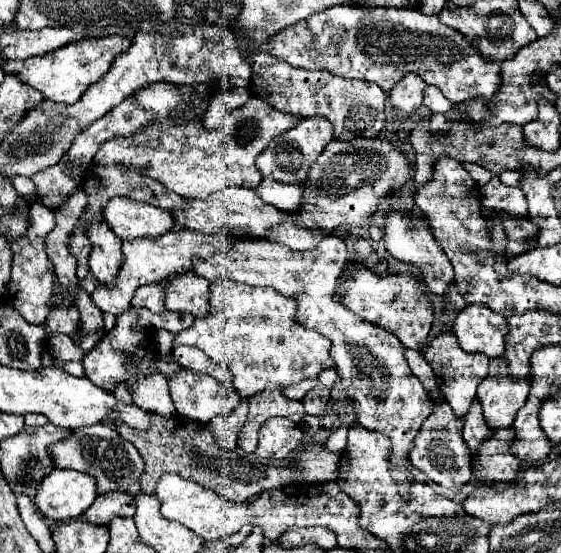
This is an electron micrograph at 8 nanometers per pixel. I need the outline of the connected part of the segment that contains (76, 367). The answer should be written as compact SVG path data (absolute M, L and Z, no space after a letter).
M54 360L54 366L68 372L68 374L74 374L74 376L84 376L84 366L80 362L56 362Z

